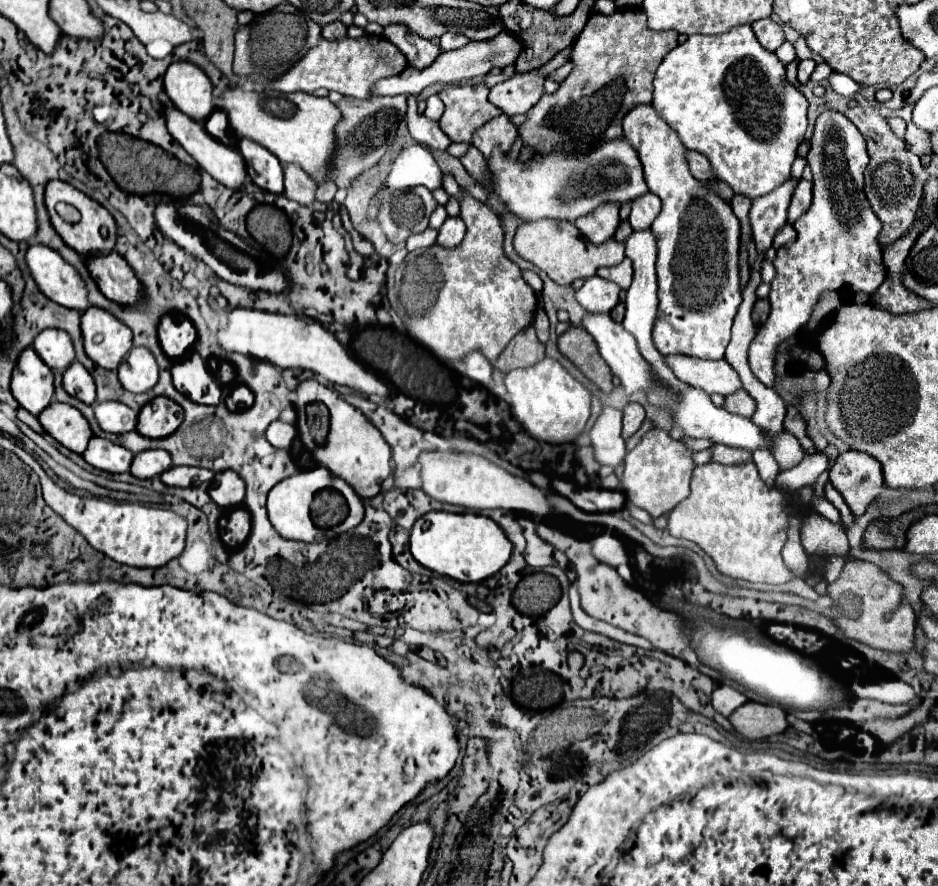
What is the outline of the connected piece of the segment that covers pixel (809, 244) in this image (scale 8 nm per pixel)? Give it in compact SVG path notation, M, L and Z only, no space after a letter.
M824 110L816 120L810 144L812 148L806 160L814 174L812 208L794 222L798 232L796 242L782 246L776 254L774 268L778 276L772 280L772 292L768 296L772 310L748 350L748 362L754 376L766 386L774 384L772 366L778 344L808 322L812 308L824 290L850 286L854 292L860 290L872 296L886 278L882 248L878 244L882 224L864 196L864 168L868 166L864 136L842 112Z

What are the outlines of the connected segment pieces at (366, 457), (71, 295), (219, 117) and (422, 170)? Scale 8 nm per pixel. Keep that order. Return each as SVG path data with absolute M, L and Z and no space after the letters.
M304 380L296 388L296 414L298 414L298 430L310 430L306 408L308 404L322 402L330 412L330 426L324 444L316 444L314 440L306 442L308 450L320 464L348 464L348 484L362 496L372 498L382 490L382 482L390 476L390 448L386 440L380 436L378 428L352 404L344 402L332 388L320 384L316 380Z
M30 246L26 250L26 264L30 274L44 296L60 306L86 310L86 288L74 266L62 260L62 256L48 246Z
M214 110L212 116L204 122L204 128L208 130L210 136L220 140L222 144L230 144L230 124L222 110Z
M412 144L396 156L392 172L386 178L386 186L390 190L406 190L420 184L426 186L428 190L440 188L442 172L426 146Z

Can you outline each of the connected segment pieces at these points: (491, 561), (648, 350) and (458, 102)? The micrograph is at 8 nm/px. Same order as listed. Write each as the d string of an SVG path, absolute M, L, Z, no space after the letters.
M428 512L410 532L410 552L426 568L460 582L480 582L496 574L510 558L512 544L504 530L486 516Z
M638 230L632 232L632 236L626 240L626 258L632 260L634 264L634 280L632 286L628 288L628 296L626 296L626 316L622 326L636 338L638 348L642 352L642 356L652 364L652 368L656 368L656 372L660 372L660 376L664 376L664 380L668 380L668 384L672 384L672 388L680 390L684 388L684 384L680 380L674 378L672 370L664 364L664 356L656 350L654 342L652 342L652 326L654 326L654 318L656 318L656 306L658 306L658 298L656 298L656 236L652 234L652 230Z
M446 86L438 96L446 110L440 118L442 132L452 142L470 142L472 134L492 118L500 116L502 110L490 104L488 88L476 86Z

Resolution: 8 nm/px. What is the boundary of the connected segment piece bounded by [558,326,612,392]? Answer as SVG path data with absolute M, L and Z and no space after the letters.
M572 326L570 330L566 330L558 338L558 348L602 392L612 390L612 372L610 372L608 364L602 360L600 352L596 348L596 342L592 340L592 336L588 336L588 332L584 332L584 328Z

